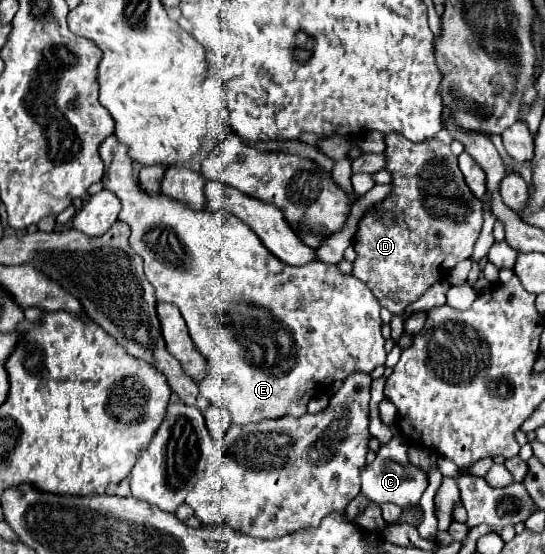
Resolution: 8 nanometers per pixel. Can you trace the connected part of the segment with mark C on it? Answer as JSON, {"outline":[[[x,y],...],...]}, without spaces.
{"outline":[[[394,437],[386,445],[380,445],[380,451],[376,453],[376,461],[368,463],[360,469],[362,477],[362,493],[376,503],[398,503],[400,507],[406,507],[410,503],[418,503],[428,481],[426,475],[418,467],[412,467],[406,457],[406,445],[400,437]]]}

